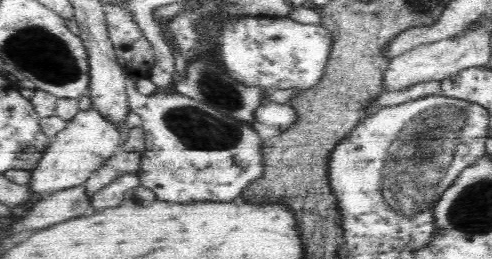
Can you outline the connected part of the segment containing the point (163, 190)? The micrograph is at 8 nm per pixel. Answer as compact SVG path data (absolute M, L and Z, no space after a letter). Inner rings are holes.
M134 80L126 83L129 111L137 113L142 119L145 132L145 151L141 154L141 169L137 171L141 185L151 189L157 199L173 203L195 201L231 201L243 193L243 189L253 180L262 177L265 167L262 158L262 138L248 123L240 123L227 117L220 110L201 103L193 98L179 94L172 88L157 90L150 95L137 91Z

